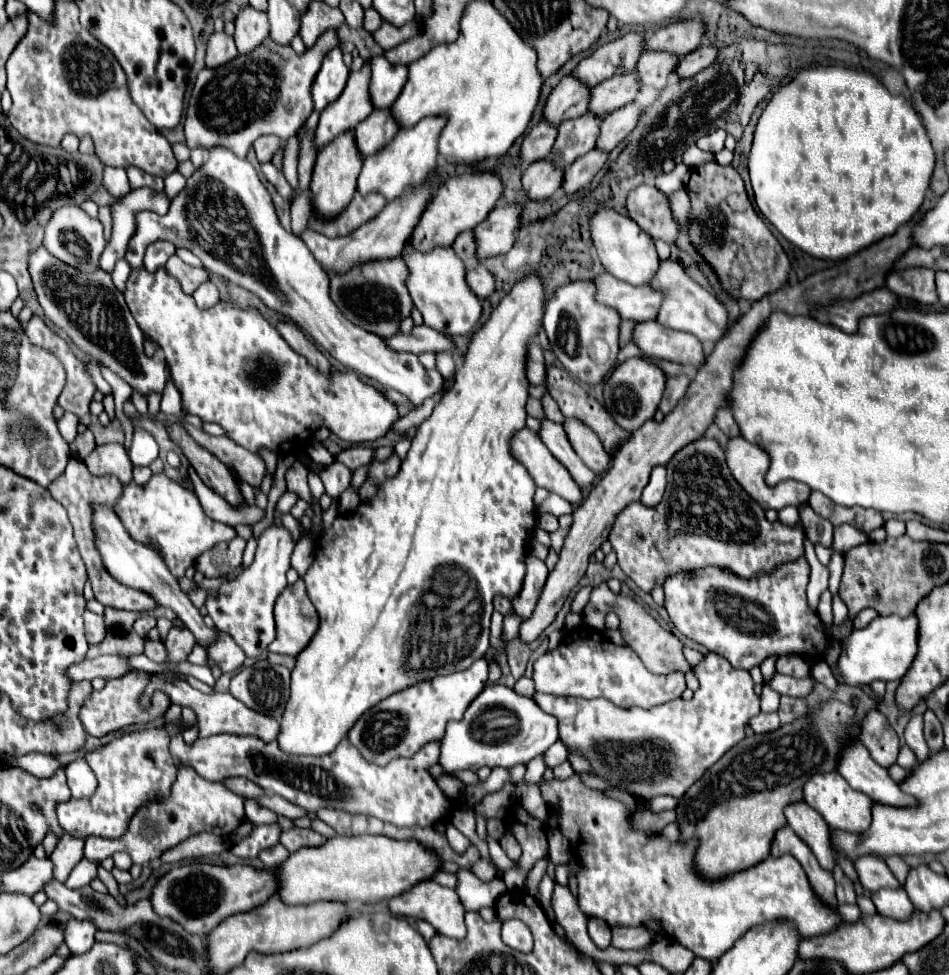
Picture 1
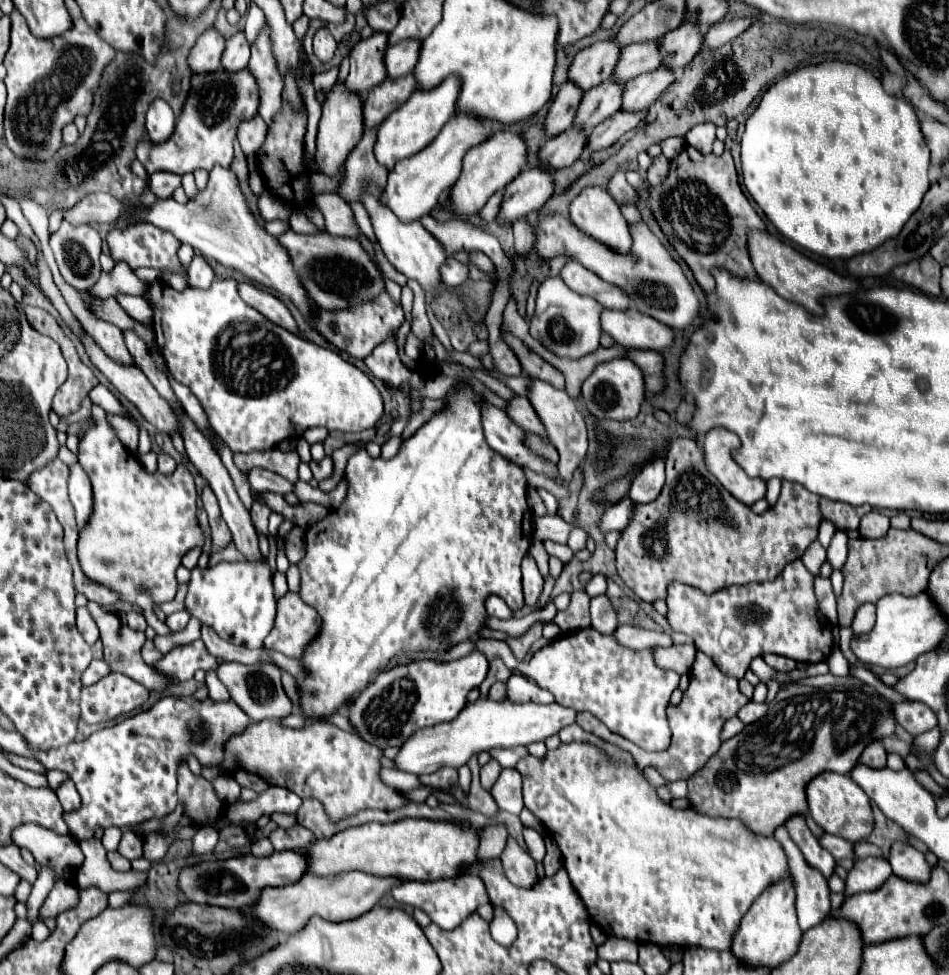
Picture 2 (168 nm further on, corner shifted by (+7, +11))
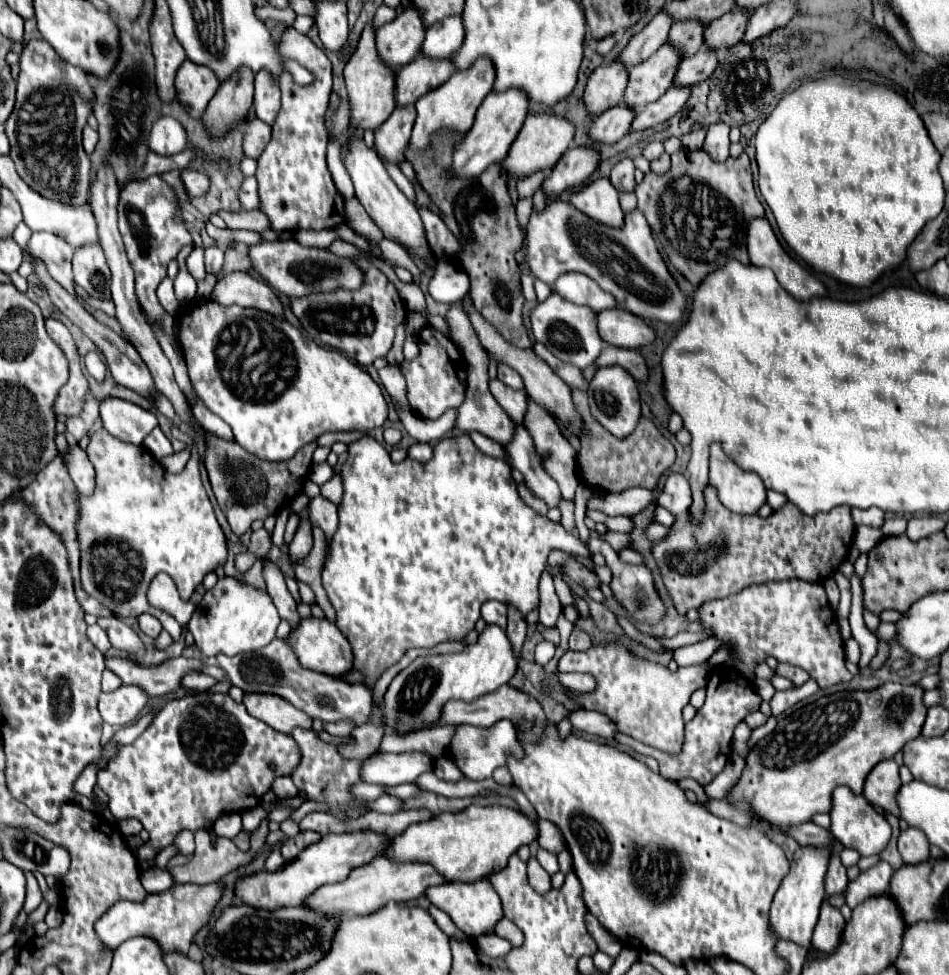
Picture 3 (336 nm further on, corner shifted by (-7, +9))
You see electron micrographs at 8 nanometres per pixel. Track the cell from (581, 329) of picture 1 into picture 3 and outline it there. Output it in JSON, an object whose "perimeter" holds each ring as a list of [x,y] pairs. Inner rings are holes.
{"perimeter":[[[551,293],[543,303],[537,305],[531,311],[529,319],[531,319],[531,327],[529,327],[531,339],[543,343],[559,361],[571,363],[579,369],[593,365],[593,361],[599,357],[605,345],[599,339],[599,333],[595,331],[595,311],[575,303],[563,303],[563,299],[559,299],[559,295],[555,293]]]}

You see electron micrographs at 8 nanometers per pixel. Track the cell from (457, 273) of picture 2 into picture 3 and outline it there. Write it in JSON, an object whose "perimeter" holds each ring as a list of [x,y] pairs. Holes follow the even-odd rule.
{"perimeter":[[[437,259],[435,273],[429,281],[429,295],[439,303],[457,303],[469,291],[467,273],[449,259]]]}

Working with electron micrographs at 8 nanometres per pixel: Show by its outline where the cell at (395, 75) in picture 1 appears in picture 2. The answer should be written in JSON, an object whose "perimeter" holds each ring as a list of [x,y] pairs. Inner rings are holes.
{"perimeter":[[[401,41],[401,45],[387,47],[385,49],[385,69],[387,79],[401,79],[413,71],[413,65],[417,63],[417,49],[421,41]]]}

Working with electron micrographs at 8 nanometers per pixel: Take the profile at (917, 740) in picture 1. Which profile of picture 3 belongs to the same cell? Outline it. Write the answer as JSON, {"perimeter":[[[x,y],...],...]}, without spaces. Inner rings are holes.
{"perimeter":[[[849,639],[845,643],[845,657],[851,661],[851,663],[859,663],[859,657],[861,657],[861,651],[859,651],[859,643],[855,639]]]}

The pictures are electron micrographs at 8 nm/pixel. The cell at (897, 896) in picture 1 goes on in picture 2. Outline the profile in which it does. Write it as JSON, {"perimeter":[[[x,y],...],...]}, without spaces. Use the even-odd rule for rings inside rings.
{"perimeter":[[[867,857],[867,859],[859,859],[855,863],[855,867],[849,871],[847,877],[847,891],[845,895],[855,895],[855,893],[863,893],[863,891],[875,891],[879,889],[889,877],[893,875],[889,861],[885,859],[877,859],[877,857]]]}

